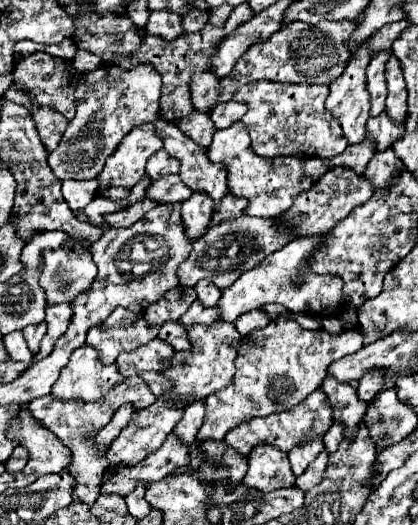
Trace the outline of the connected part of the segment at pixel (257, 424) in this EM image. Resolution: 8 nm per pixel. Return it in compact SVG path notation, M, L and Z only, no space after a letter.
M319 388L313 394L309 394L309 398L305 398L303 402L299 402L297 406L293 406L289 410L269 414L267 418L251 418L251 420L241 422L233 430L229 430L229 434L223 438L223 442L227 446L235 448L241 456L247 456L257 444L271 444L283 452L289 452L303 442L311 442L317 436L323 436L331 424L333 424L333 406L331 406L327 394Z

